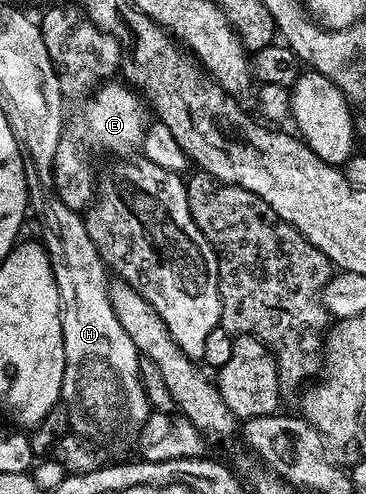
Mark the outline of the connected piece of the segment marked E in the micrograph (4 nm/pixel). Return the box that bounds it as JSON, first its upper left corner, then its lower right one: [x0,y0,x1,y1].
[54,81,150,212]

